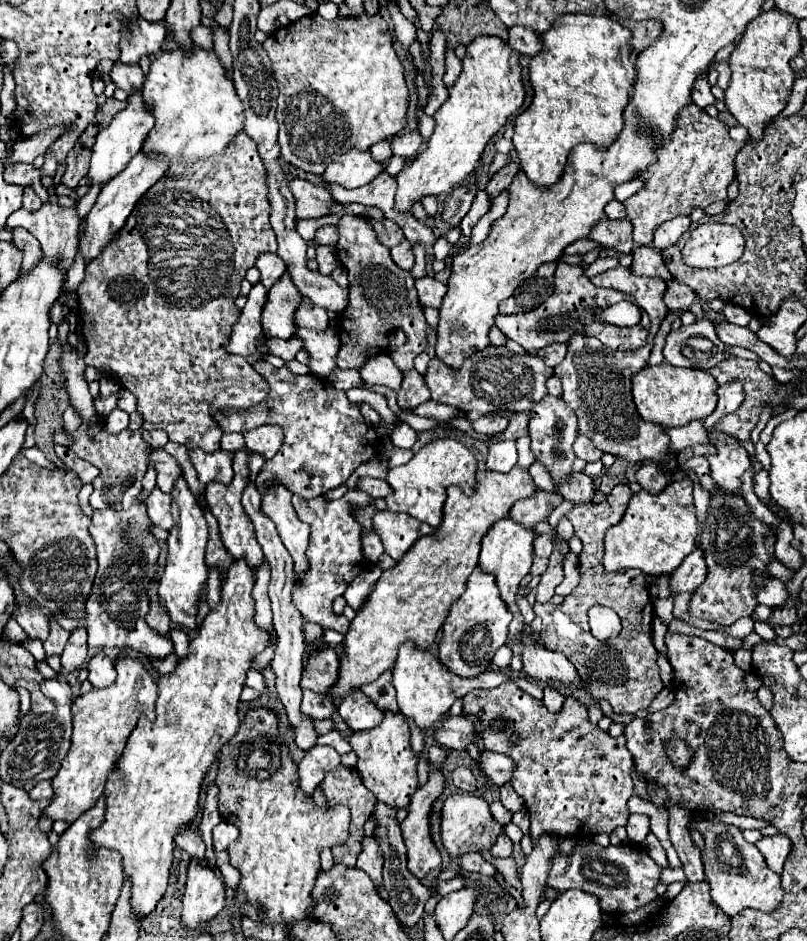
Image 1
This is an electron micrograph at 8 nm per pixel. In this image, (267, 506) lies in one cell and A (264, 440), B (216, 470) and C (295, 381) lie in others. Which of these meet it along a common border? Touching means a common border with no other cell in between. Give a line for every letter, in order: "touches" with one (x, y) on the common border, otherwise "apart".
A: apart
B: apart
C: touches (282, 484)

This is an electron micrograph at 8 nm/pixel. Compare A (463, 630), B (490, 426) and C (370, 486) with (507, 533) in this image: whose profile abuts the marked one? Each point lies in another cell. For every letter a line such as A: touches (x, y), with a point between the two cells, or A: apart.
A: touches (500, 596)
B: apart
C: apart

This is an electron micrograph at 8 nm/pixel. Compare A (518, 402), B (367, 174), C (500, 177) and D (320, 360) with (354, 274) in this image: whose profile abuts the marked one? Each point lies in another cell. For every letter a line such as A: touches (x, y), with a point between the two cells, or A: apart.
A: touches (427, 386)
B: apart
C: apart
D: touches (339, 348)

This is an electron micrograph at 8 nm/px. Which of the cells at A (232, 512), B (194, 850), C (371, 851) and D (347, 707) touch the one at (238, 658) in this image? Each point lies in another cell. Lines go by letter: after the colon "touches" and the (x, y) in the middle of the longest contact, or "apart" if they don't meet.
A: touches (246, 564)
B: touches (177, 834)
C: apart
D: apart

